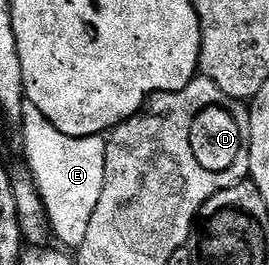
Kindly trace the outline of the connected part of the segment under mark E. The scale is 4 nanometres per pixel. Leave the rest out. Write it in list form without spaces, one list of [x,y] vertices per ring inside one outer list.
[[[29,101],[23,103],[21,129],[27,168],[47,208],[47,222],[51,225],[54,241],[59,241],[56,243],[63,248],[77,248],[85,244],[89,220],[93,220],[97,200],[101,200],[101,192],[105,188],[107,138],[65,136],[65,132],[53,128],[53,124],[41,116],[37,104]]]

